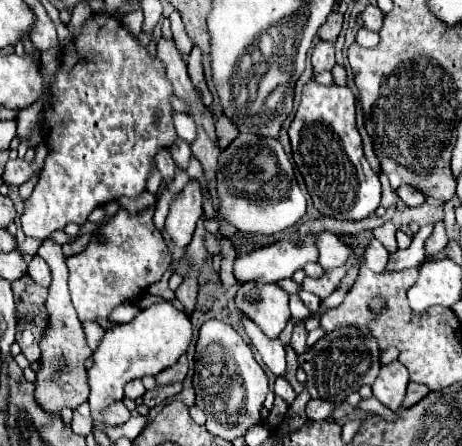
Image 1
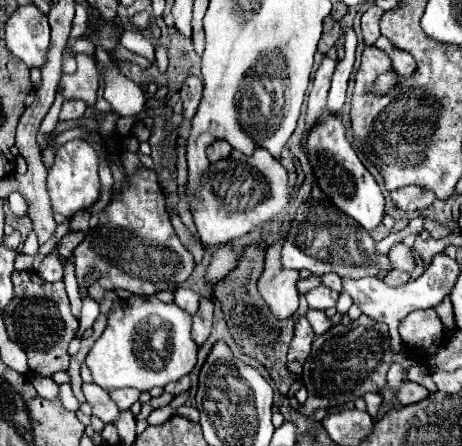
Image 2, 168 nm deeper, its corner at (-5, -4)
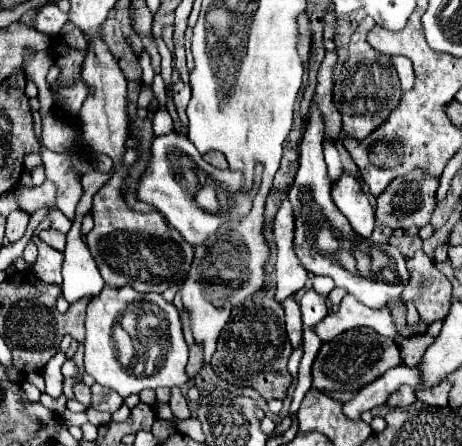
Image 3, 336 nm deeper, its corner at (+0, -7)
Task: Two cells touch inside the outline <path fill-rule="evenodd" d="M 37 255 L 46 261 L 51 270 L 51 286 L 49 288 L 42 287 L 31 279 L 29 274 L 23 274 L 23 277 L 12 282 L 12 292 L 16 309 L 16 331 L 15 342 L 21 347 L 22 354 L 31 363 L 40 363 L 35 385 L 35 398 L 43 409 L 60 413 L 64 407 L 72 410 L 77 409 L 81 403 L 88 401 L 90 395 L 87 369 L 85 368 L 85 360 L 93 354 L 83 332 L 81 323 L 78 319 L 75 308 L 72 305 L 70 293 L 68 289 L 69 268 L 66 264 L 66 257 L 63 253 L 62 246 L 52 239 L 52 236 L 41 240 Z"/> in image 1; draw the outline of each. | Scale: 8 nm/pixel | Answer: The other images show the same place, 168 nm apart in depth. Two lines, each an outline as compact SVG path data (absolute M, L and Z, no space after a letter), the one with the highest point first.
M52 236L41 240L37 255L46 261L51 270L51 286L45 306L49 313L49 327L41 338L41 359L35 385L35 398L43 409L60 413L64 407L77 409L81 403L88 401L90 395L85 360L93 354L83 332L75 308L72 305L68 289L69 268L62 246Z
M29 274L12 282L16 309L15 342L31 363L40 363L41 338L49 327L49 313L45 306L48 288L31 279Z

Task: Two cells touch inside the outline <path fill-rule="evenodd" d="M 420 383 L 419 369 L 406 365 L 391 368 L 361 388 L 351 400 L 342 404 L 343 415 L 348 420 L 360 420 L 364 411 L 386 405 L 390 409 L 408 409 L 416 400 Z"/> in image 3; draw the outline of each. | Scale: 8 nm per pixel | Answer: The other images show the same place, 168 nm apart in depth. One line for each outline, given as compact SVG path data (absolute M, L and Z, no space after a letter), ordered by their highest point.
M402 364L391 368L383 376L379 376L379 379L361 388L351 400L342 404L343 415L351 421L360 420L364 411L386 405L390 394L397 388L409 385L417 389L419 383L420 375L417 367L409 368Z
M402 385L402 387L397 388L394 393L390 394L386 406L390 409L408 409L418 399L416 395L417 389L411 388L409 385Z

